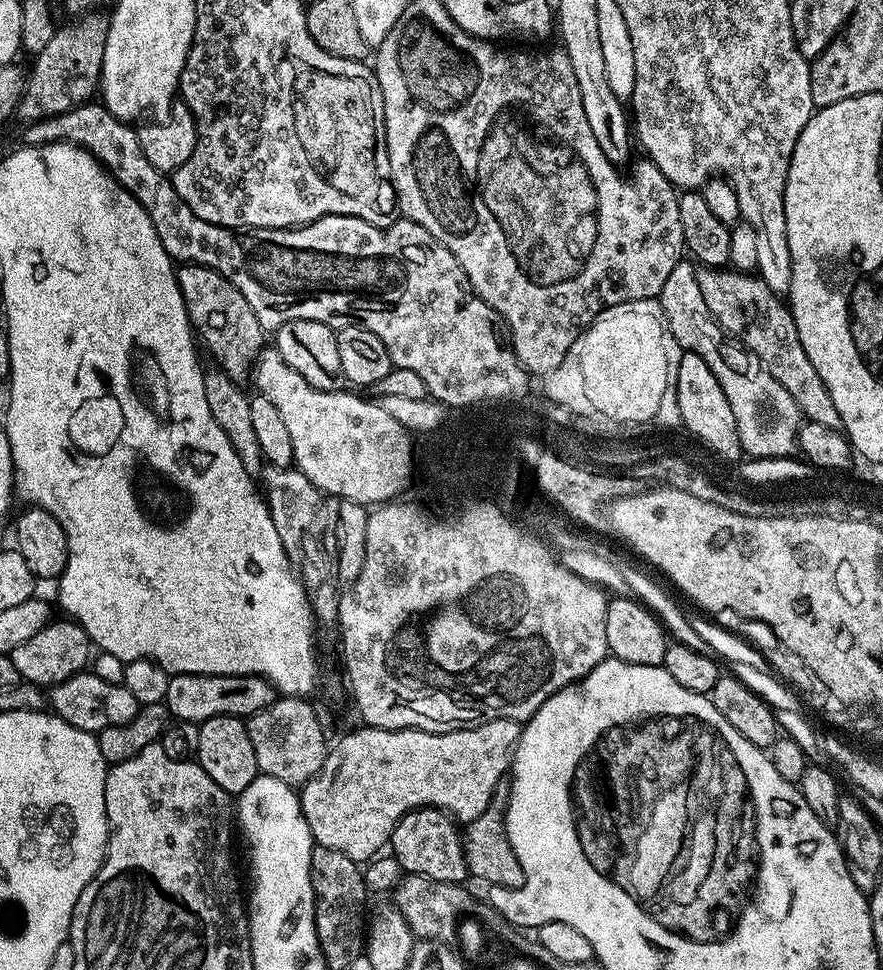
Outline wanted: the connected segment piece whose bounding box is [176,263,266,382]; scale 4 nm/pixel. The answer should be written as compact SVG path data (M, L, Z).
M181 263L176 268L176 283L184 295L193 333L198 337L203 351L205 348L212 355L216 363L213 365L231 380L244 382L247 376L249 379L256 359L266 344L265 329L260 327L254 310L250 310L250 302L242 298L240 291L225 276L201 264Z

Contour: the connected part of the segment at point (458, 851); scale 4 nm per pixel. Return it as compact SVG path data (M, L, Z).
M416 808L406 813L398 826L394 826L390 852L405 873L451 884L464 884L469 879L461 829L457 821L440 808Z

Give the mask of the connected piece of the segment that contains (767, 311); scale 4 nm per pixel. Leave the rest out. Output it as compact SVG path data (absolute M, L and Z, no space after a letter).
M700 266L696 268L696 277L698 290L702 290L702 298L706 298L706 306L712 317L724 327L729 336L739 340L748 351L754 353L762 362L762 366L770 370L770 374L778 378L782 386L786 386L786 390L790 390L790 398L798 402L803 419L839 429L840 419L838 409L834 406L834 398L830 398L830 390L826 390L822 378L818 378L818 370L814 370L810 358L806 358L806 350L802 350L802 341L798 339L798 330L794 326L794 318L787 303L777 293L772 292L770 286L766 286L766 282L756 274L737 272L728 266L722 268Z

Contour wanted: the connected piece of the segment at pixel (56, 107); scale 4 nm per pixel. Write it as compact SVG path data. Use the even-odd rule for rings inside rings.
M93 10L69 20L72 20L69 24L61 23L57 27L54 38L46 42L46 50L39 52L31 61L32 72L30 68L24 95L20 97L15 111L17 117L21 116L27 122L68 112L80 104L89 103L97 95L109 17L103 16L100 10Z

